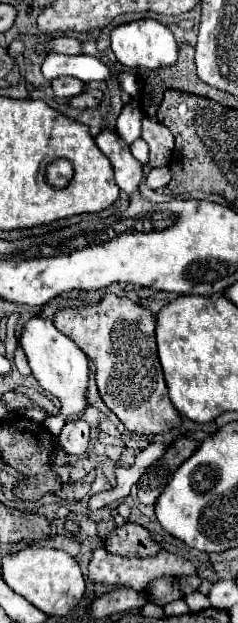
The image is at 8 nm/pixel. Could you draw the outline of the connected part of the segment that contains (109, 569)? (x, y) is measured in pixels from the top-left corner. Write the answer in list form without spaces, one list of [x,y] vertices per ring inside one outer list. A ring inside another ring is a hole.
[[[104,548],[94,550],[92,562],[90,562],[90,578],[92,582],[102,582],[102,584],[114,584],[114,586],[130,586],[134,590],[146,590],[150,586],[150,582],[158,576],[174,576],[174,578],[182,578],[188,574],[196,574],[196,568],[192,562],[182,560],[170,552],[164,552],[154,556],[154,558],[126,558],[126,556],[114,556],[108,554]]]

